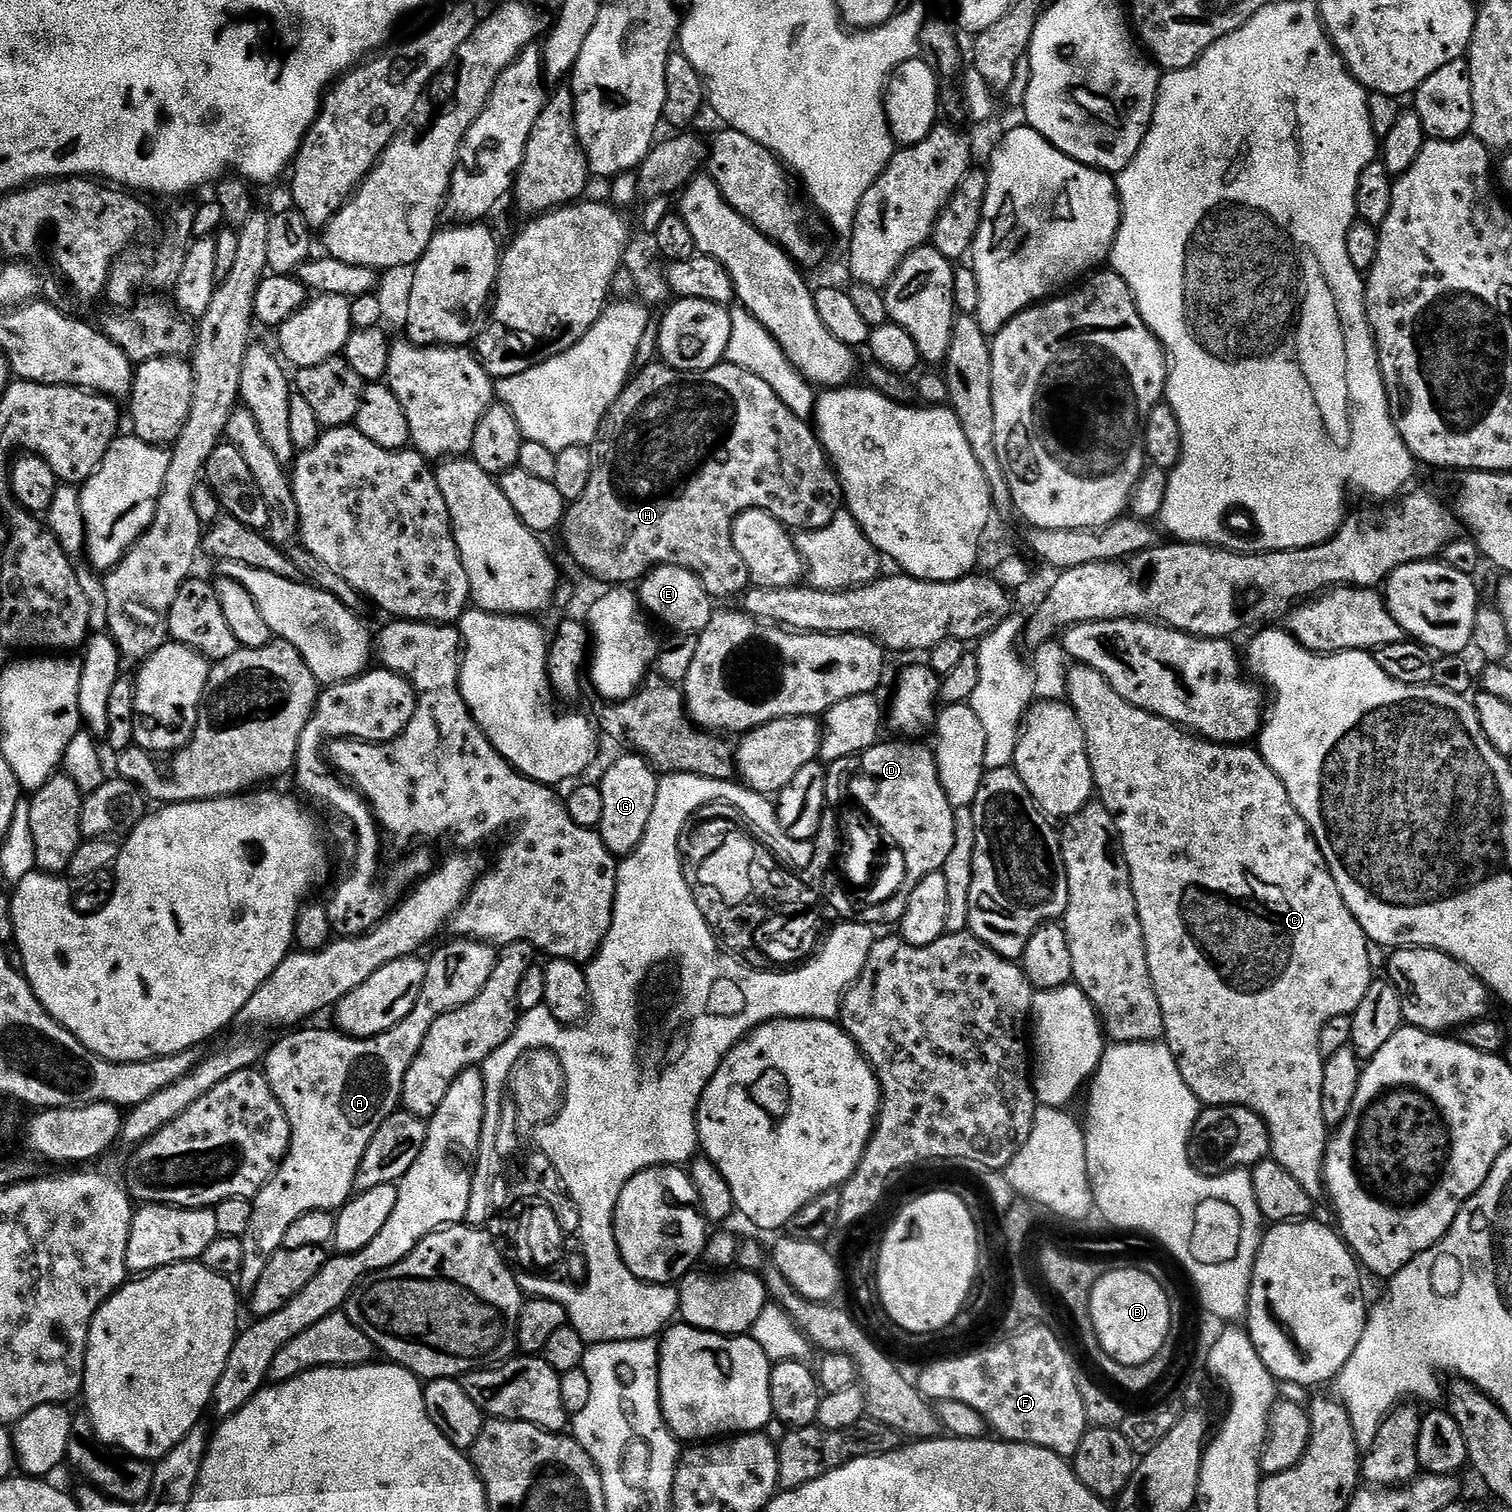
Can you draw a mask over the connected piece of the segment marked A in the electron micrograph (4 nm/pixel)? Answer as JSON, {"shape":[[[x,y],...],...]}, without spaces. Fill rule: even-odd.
{"shape":[[[452,938],[449,941],[432,957],[427,957],[426,982],[422,982],[422,994],[418,994],[414,1010],[410,1010],[410,1014],[406,1014],[406,1018],[402,1018],[402,1022],[398,1022],[398,1026],[389,1032],[365,1040],[354,1040],[339,1030],[327,1032],[324,1028],[301,1027],[281,1035],[284,1037],[273,1048],[271,1045],[267,1049],[262,1060],[262,1071],[270,1082],[270,1090],[274,1090],[274,1098],[278,1098],[286,1114],[286,1122],[290,1122],[292,1137],[283,1162],[277,1166],[275,1174],[265,1182],[259,1194],[251,1199],[250,1226],[246,1226],[246,1234],[242,1238],[242,1266],[238,1273],[241,1289],[252,1289],[258,1278],[262,1278],[266,1261],[283,1248],[290,1222],[314,1210],[335,1213],[352,1199],[354,1178],[358,1174],[362,1154],[366,1154],[366,1146],[370,1146],[370,1138],[374,1138],[378,1126],[382,1126],[382,1122],[386,1122],[386,1118],[390,1118],[401,1107],[402,1082],[406,1082],[406,1070],[410,1070],[410,1062],[414,1062],[418,1050],[422,1050],[426,1030],[430,1030],[430,1026],[434,1026],[434,1022],[450,1009],[474,1002],[474,998],[482,994],[482,986],[490,982],[490,974],[494,974],[496,965],[497,949],[490,944],[481,944],[478,940]]]}

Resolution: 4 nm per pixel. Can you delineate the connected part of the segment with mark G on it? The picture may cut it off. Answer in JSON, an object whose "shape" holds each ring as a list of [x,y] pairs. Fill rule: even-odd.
{"shape":[[[620,754],[616,761],[604,772],[604,781],[599,781],[602,790],[602,822],[599,834],[606,850],[610,850],[617,858],[629,856],[642,842],[642,834],[646,834],[646,826],[650,826],[650,814],[654,814],[654,798],[660,785],[658,773],[649,761],[635,754]]]}

